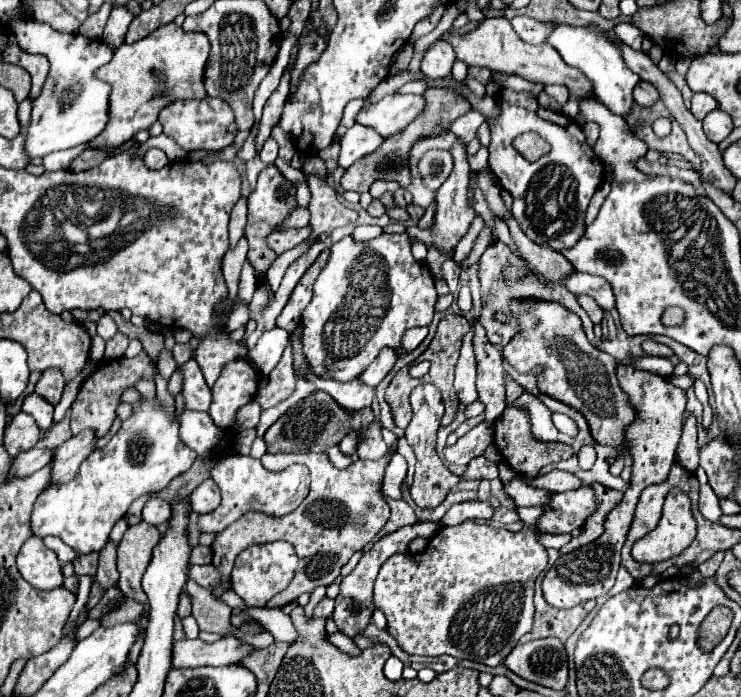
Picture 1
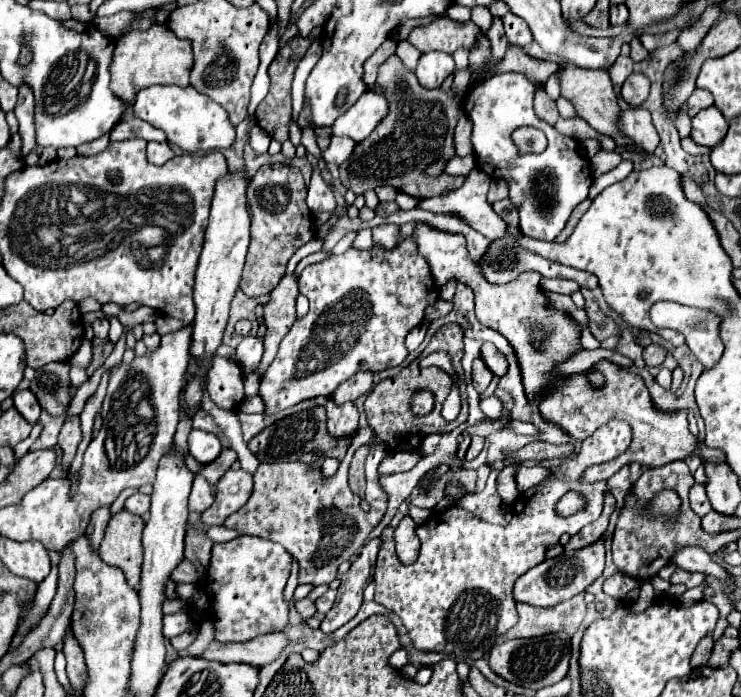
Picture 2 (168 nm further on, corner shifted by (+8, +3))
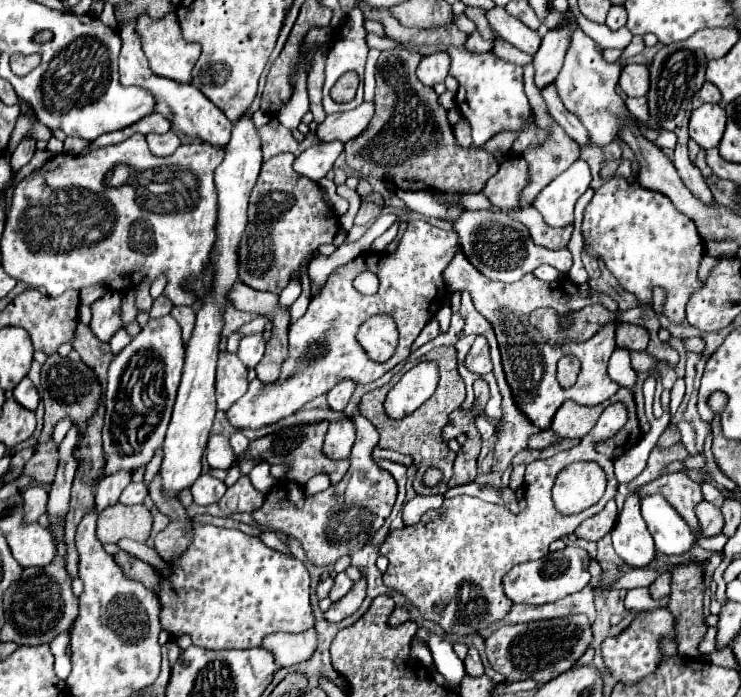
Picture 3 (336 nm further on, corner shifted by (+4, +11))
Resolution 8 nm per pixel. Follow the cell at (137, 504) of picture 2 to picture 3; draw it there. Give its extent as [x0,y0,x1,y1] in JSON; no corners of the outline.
[120,482,148,506]

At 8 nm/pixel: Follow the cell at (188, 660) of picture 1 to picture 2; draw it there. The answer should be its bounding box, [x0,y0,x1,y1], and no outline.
[200,632,288,668]

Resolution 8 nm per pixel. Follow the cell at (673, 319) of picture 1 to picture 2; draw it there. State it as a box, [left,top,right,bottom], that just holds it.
[650,302,722,368]

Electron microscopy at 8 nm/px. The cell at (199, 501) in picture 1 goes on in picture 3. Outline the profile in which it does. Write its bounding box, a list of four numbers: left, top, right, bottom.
[192,474,226,506]

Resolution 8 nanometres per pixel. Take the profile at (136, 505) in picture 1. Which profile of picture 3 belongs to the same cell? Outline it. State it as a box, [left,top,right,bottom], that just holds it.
[144,446,163,485]

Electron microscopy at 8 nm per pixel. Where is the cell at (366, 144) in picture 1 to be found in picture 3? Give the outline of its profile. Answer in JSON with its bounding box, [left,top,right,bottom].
[294,142,344,182]

